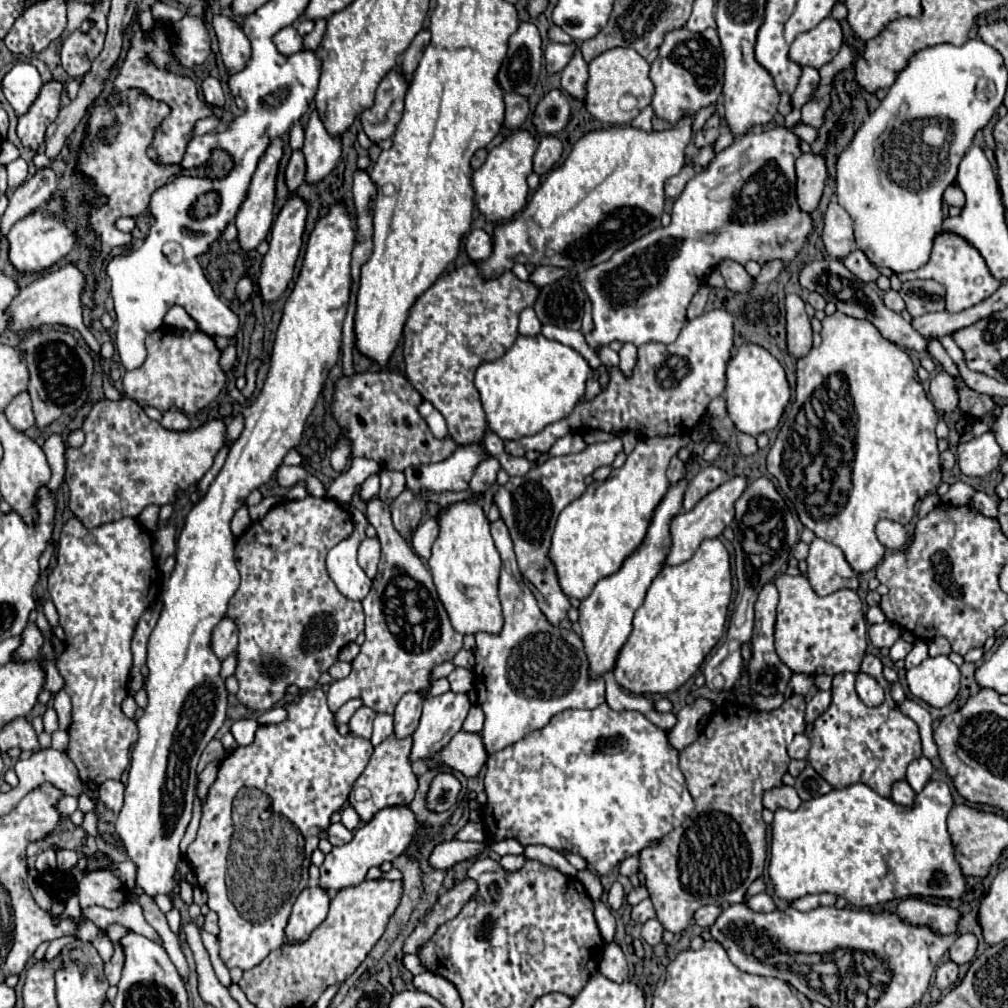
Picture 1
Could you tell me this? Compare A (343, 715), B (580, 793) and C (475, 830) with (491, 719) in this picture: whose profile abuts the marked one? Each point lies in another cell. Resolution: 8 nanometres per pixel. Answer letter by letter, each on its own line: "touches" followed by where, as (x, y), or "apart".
A: apart
B: touches (546, 724)
C: apart

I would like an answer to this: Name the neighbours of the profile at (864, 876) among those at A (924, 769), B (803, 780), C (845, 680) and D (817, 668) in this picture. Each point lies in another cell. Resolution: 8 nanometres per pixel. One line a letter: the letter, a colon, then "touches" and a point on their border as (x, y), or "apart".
A: touches (923, 786)
B: touches (817, 796)
C: touches (864, 784)
D: apart

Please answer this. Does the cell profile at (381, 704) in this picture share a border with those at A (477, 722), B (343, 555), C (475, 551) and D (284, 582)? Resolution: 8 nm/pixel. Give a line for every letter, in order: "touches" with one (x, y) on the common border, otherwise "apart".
A: apart
B: touches (368, 591)
C: touches (441, 602)
D: touches (363, 616)

